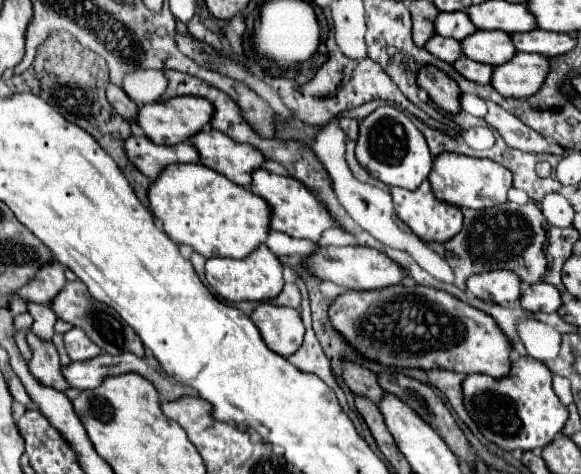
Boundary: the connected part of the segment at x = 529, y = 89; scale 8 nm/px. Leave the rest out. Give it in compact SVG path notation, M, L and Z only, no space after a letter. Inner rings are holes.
M515 52L507 64L493 68L491 86L509 98L527 98L535 94L549 72L547 58L539 54Z

